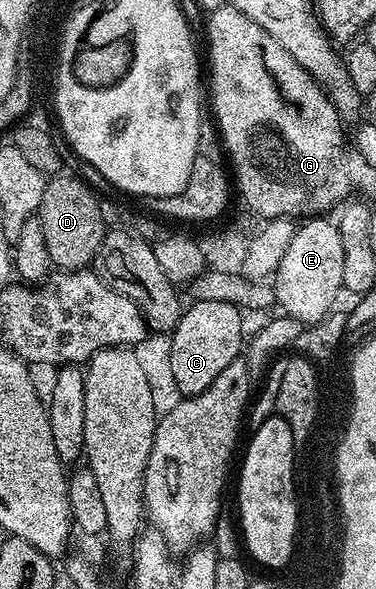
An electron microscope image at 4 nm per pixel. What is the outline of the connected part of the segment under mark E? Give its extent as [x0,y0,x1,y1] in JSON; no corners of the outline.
[273,217,345,325]

